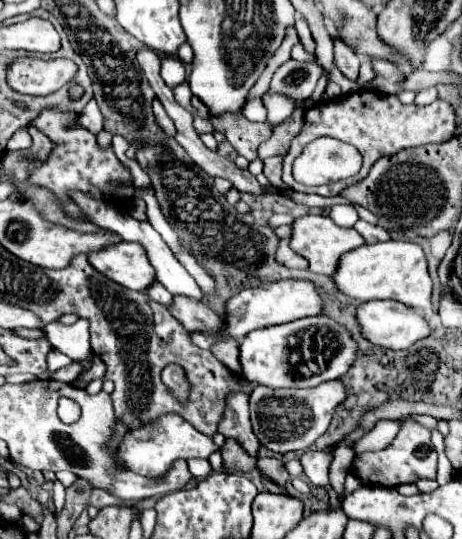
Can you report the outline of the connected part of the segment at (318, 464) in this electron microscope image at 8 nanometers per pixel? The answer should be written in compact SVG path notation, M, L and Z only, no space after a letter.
M305 452L301 456L301 466L303 466L305 476L309 478L313 486L326 489L329 495L329 507L334 510L340 506L340 502L329 482L329 462L331 462L329 452Z

